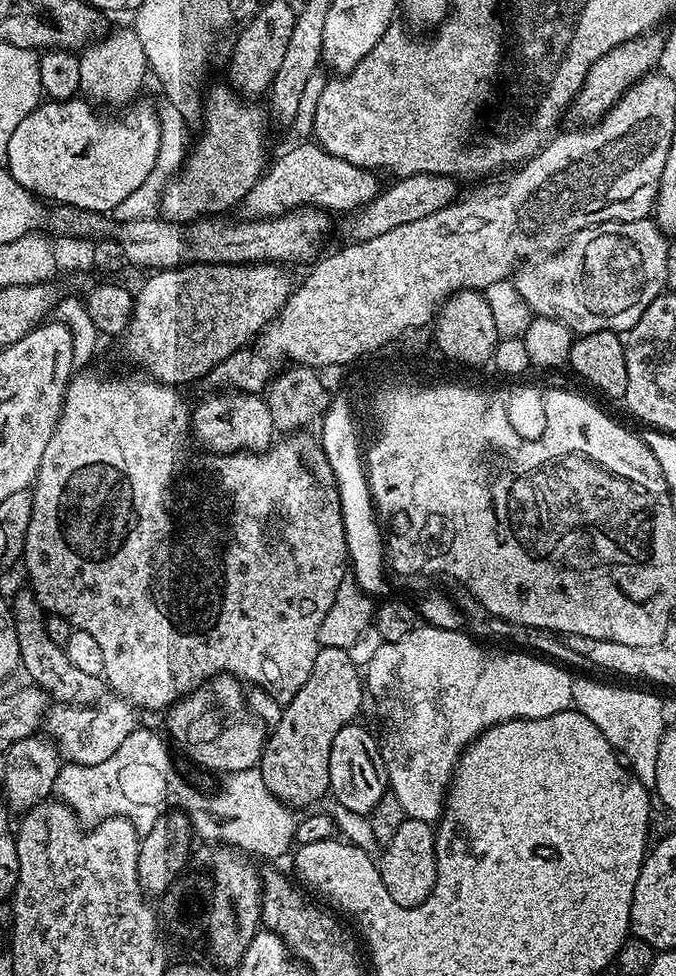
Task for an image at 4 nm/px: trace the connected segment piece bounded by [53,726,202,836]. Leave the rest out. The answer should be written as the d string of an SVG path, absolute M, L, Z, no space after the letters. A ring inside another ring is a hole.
M144 726L132 731L114 754L100 763L61 765L53 786L53 795L71 808L85 827L110 817L127 816L140 836L152 831L164 807L191 813L201 794L199 787L188 784L178 774L163 740Z

